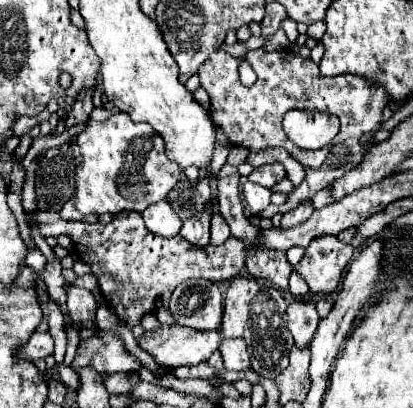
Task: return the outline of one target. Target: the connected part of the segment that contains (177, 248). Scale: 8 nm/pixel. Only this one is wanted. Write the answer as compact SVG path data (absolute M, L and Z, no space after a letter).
M36 212L36 224L42 232L42 236L70 236L74 240L76 250L80 252L80 258L90 264L92 274L98 278L100 290L104 294L104 298L108 300L110 308L118 314L120 322L126 324L128 328L134 328L136 324L140 324L140 318L148 312L154 312L154 304L156 300L162 298L164 304L168 304L172 290L186 278L204 278L204 280L230 280L234 276L238 276L238 272L244 268L246 258L248 258L248 248L244 248L244 240L236 240L234 236L230 236L224 244L212 245L205 247L194 246L188 240L184 240L182 236L174 236L174 238L160 238L152 232L148 232L148 228L144 226L144 220L140 214L136 212L120 212L116 216L112 224L86 224L86 222L66 222L60 218L58 212Z

